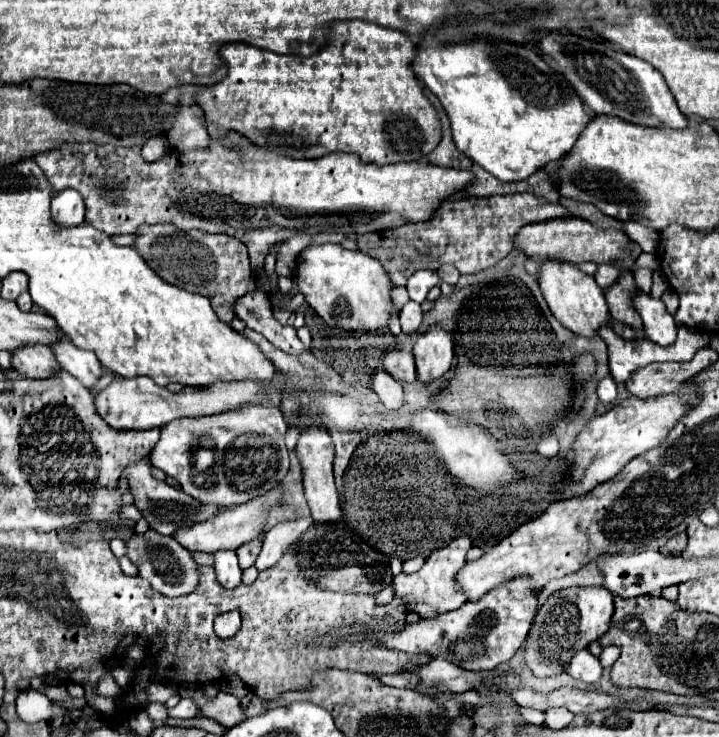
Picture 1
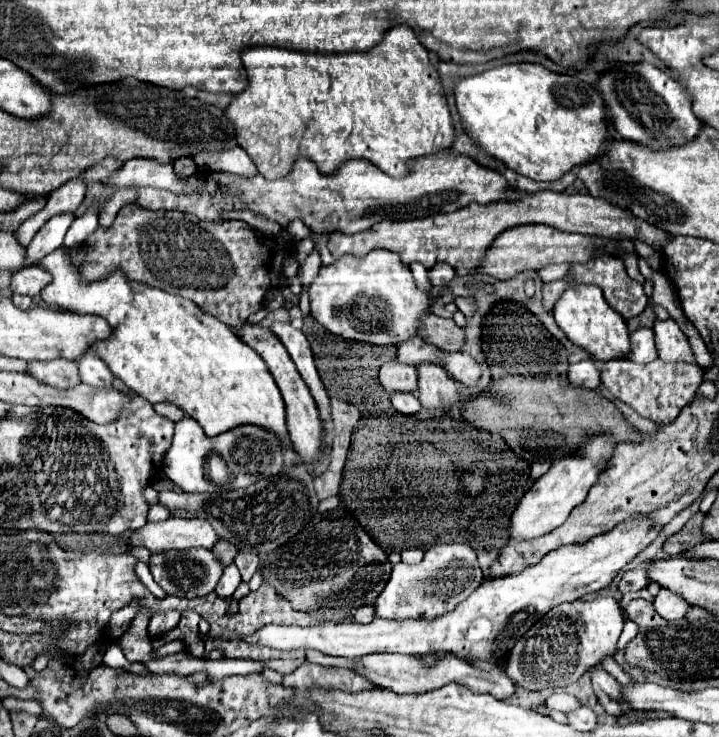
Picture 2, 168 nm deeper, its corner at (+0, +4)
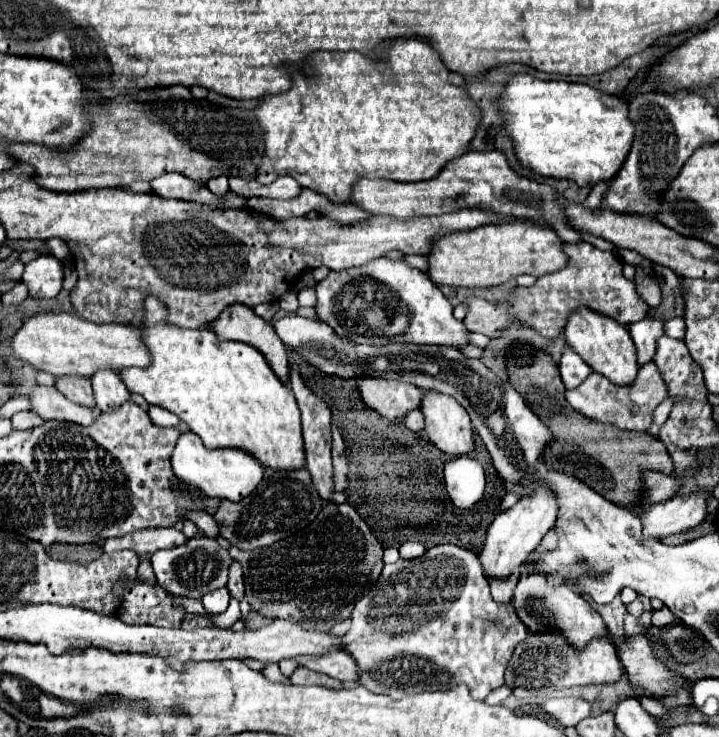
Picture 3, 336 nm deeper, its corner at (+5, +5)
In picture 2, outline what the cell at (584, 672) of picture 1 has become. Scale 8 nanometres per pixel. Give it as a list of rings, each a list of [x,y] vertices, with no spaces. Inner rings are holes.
[[[601,666],[593,668],[593,690],[595,690],[595,696],[599,700],[599,704],[605,708],[605,712],[613,718],[619,718],[619,716],[625,716],[629,714],[633,708],[629,704],[623,702],[621,698],[621,684],[611,676],[607,674]]]

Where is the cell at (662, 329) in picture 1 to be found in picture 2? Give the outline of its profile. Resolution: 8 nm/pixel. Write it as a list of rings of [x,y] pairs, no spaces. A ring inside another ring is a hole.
[[[669,318],[669,320],[657,320],[655,326],[655,344],[657,354],[665,362],[695,362],[693,350],[687,342],[687,336],[681,332],[681,328]]]

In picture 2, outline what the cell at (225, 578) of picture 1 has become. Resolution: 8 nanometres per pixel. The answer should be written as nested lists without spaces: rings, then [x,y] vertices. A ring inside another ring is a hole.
[[[231,564],[231,566],[225,568],[225,574],[221,576],[221,580],[219,580],[217,588],[215,588],[215,594],[219,598],[231,598],[239,584],[241,584],[241,576],[237,574],[237,566]]]

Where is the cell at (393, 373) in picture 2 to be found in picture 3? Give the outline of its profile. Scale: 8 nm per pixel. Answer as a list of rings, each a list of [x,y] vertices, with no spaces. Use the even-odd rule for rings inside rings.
[[[364,377],[358,379],[358,387],[364,403],[390,421],[402,421],[410,409],[420,407],[422,389],[406,381]]]

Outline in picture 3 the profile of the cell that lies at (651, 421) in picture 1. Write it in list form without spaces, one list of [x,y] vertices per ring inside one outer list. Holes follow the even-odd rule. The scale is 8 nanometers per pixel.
[[[542,481],[536,483],[532,495],[522,497],[514,507],[502,511],[490,525],[488,535],[486,535],[486,543],[478,555],[482,567],[484,567],[484,575],[492,575],[492,577],[508,577],[512,573],[512,569],[516,569],[518,565],[522,565],[528,557],[530,551],[536,549],[536,545],[540,543],[540,539],[544,537],[544,533],[548,529],[554,527],[558,517],[558,497],[556,491],[550,489],[548,485],[544,485]]]

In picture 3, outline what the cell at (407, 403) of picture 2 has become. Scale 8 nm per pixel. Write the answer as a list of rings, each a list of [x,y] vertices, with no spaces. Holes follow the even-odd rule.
[[[412,409],[412,411],[408,411],[402,423],[404,423],[408,429],[416,431],[418,435],[424,435],[424,433],[422,433],[422,431],[424,431],[424,417],[422,417],[420,409]]]

